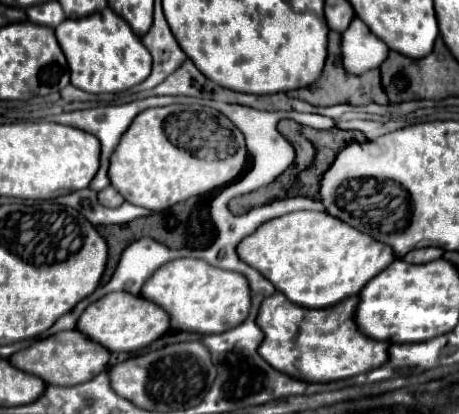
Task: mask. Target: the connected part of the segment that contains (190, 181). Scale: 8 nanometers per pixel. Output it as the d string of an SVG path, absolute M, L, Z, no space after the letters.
M168 105L134 117L110 157L108 179L128 203L164 211L188 197L232 183L244 163L244 137L222 113L202 105Z

